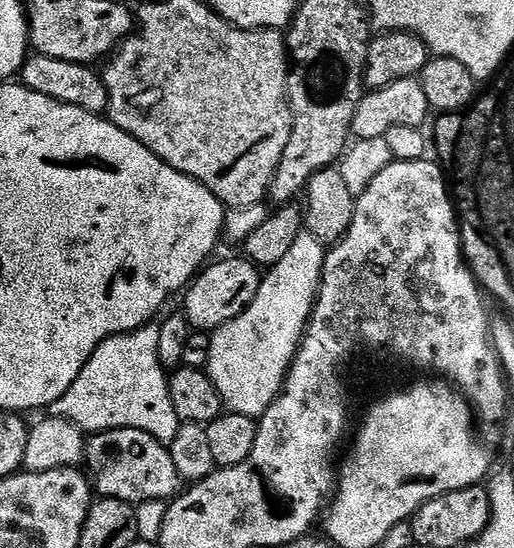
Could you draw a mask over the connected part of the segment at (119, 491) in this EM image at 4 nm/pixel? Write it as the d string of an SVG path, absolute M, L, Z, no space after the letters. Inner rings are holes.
M136 428L91 433L86 443L84 466L92 479L93 489L101 497L131 504L165 503L173 499L184 486L182 477L176 472L176 464L172 464L169 449L148 432Z

